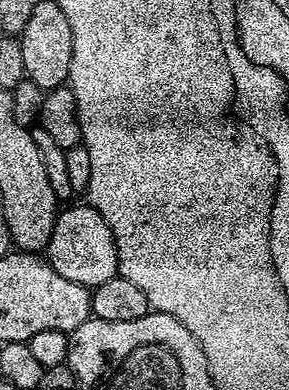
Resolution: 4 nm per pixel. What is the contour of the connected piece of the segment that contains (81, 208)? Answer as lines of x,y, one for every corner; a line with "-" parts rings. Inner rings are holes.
86,202
72,203
72,208
64,207
55,217
53,234
45,249
47,263
61,274
61,278
69,278
69,282
77,282
88,290
101,286
101,282
109,282
119,271
117,262
117,246
113,238
113,230
109,230
109,222
101,218
97,209

